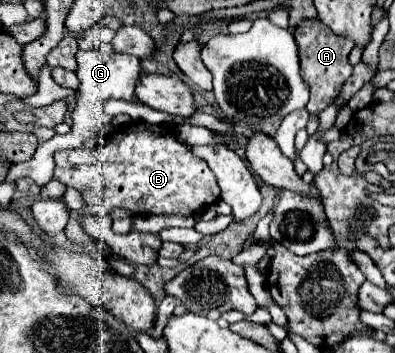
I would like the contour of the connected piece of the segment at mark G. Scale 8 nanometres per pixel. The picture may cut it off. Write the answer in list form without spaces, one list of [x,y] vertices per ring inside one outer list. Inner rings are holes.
[[[100,47],[100,49],[88,49],[88,51],[78,51],[76,53],[76,61],[78,61],[78,79],[80,79],[80,89],[78,89],[78,103],[72,111],[72,131],[68,135],[54,135],[50,141],[46,141],[40,147],[46,149],[38,149],[40,153],[48,153],[52,155],[58,149],[74,149],[74,147],[82,147],[82,143],[94,135],[94,125],[92,123],[94,115],[100,113],[100,109],[104,109],[104,103],[112,97],[122,97],[126,101],[132,103],[140,103],[136,99],[136,81],[140,77],[140,59],[132,57],[132,55],[124,55],[124,53],[116,53],[112,47]]]

